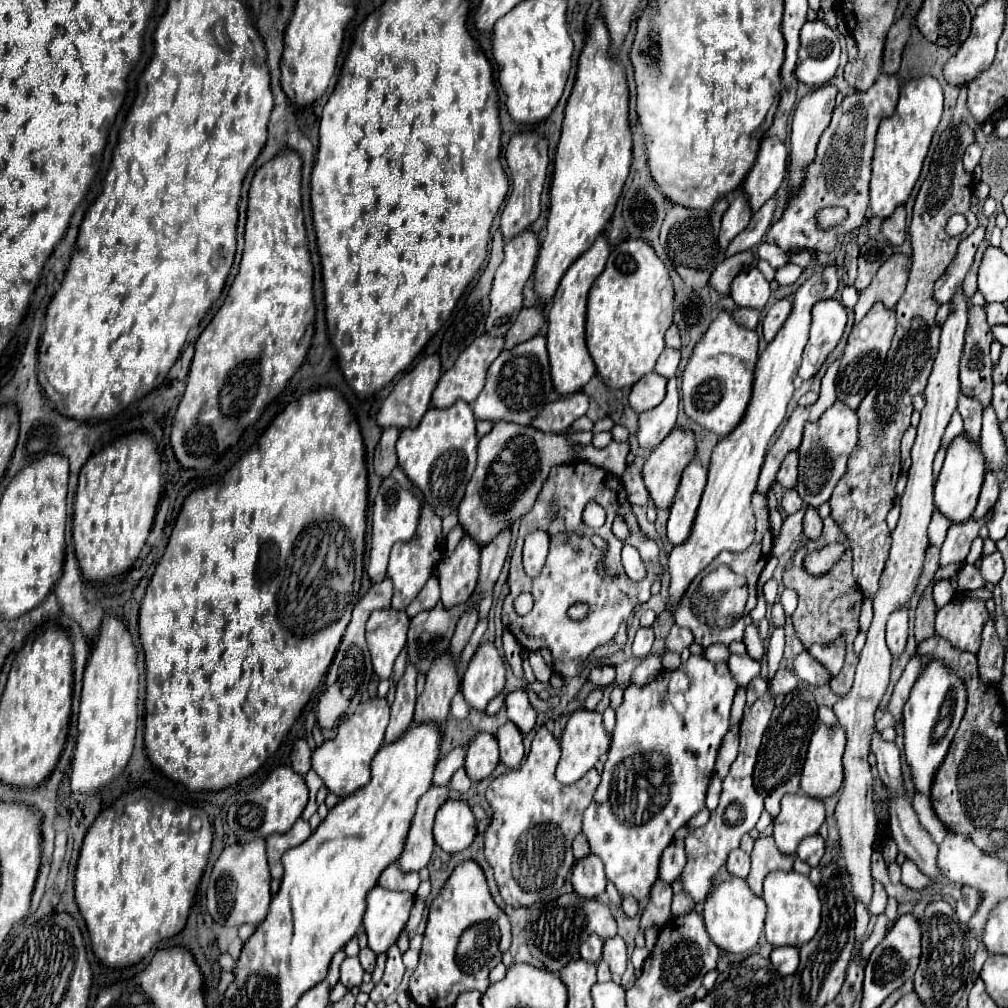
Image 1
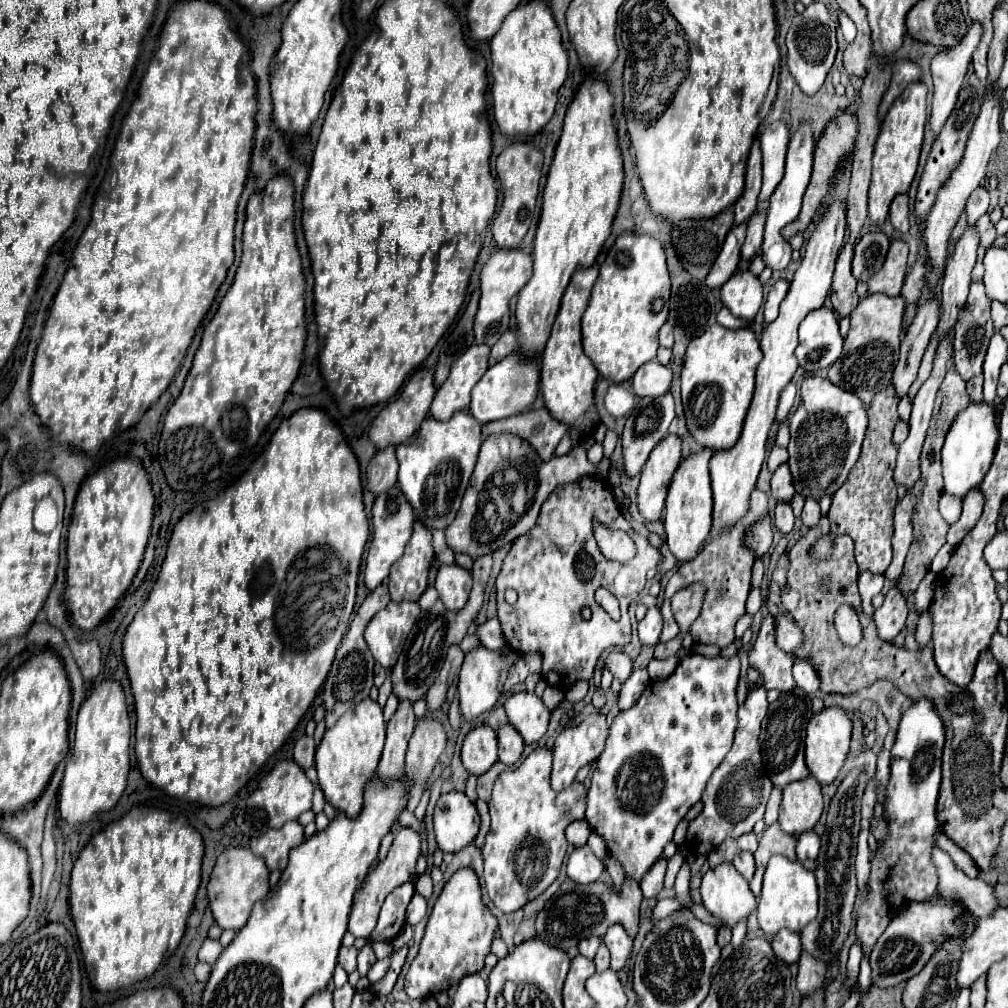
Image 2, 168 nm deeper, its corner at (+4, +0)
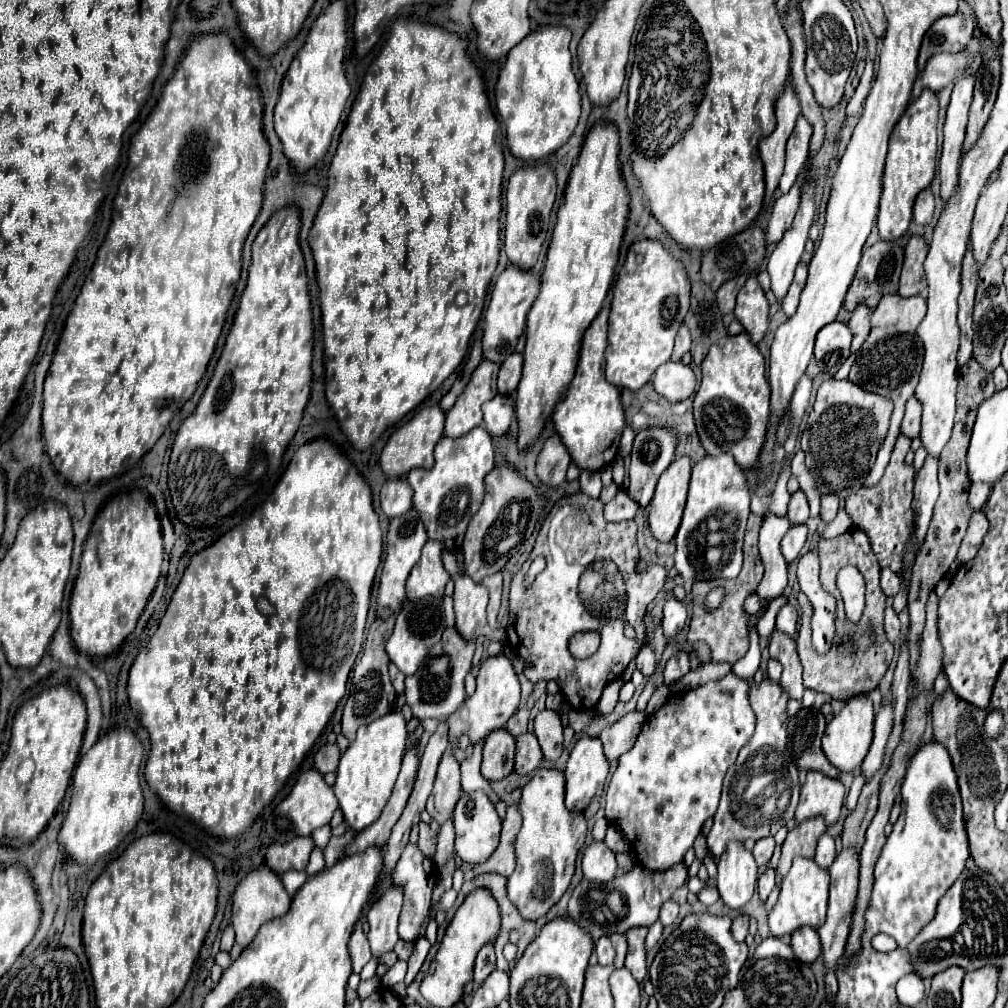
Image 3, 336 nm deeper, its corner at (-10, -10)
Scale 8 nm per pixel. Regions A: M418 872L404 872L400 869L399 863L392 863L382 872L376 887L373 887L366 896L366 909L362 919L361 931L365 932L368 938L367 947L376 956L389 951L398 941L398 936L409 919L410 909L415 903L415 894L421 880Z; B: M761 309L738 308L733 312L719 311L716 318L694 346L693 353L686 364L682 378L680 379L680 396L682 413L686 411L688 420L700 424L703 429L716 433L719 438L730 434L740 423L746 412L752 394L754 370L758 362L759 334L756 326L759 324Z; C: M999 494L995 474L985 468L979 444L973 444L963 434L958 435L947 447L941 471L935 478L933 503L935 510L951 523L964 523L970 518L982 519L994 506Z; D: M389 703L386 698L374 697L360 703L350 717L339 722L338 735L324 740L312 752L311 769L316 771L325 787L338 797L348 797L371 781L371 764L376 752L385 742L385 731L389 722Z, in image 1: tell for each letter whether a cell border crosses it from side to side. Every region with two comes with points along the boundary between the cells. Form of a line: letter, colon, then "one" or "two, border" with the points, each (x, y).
A: two, border (377, 885), (387, 890), (407, 891), (414, 894)
B: two, border (731, 312), (739, 322), (755, 330)
C: two, border (987, 470), (983, 475), (978, 498), (971, 514), (972, 517)
D: one

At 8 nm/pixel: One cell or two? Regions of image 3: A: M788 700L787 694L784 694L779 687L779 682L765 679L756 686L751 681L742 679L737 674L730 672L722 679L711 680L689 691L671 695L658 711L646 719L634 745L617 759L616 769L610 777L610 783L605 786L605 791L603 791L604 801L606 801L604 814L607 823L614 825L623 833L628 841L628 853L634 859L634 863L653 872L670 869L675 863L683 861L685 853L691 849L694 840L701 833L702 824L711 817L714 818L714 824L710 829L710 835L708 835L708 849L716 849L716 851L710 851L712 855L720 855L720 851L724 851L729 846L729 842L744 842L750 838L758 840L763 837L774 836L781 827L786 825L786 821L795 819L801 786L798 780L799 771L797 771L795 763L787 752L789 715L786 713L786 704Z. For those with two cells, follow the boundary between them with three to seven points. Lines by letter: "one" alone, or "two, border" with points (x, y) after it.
A: two, border (751, 683), (748, 700), (755, 717), (754, 730), (724, 775), (720, 798), (713, 816)

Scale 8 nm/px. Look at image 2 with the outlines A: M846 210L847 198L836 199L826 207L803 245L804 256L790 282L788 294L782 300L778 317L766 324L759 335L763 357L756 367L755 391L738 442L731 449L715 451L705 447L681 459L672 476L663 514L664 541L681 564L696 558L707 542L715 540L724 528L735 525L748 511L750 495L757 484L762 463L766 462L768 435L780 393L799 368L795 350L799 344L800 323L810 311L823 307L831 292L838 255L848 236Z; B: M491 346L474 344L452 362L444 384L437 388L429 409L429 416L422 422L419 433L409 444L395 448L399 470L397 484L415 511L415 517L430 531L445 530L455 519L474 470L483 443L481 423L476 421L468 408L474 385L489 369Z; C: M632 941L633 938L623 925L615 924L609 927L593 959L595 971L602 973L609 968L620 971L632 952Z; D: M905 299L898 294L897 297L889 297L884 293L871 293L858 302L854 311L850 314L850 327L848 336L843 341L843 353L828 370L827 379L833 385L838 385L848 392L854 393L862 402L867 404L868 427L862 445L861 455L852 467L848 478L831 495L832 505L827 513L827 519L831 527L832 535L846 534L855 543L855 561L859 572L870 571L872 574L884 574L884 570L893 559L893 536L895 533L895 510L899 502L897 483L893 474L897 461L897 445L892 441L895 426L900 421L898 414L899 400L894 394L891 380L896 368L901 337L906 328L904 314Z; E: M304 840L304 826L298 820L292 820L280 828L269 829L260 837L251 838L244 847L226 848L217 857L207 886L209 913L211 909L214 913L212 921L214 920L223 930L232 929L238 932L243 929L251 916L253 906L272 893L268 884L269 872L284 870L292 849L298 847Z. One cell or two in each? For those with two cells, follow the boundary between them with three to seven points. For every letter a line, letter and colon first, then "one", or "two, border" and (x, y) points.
A: two, border (715, 451), (708, 464), (710, 484), (712, 486), (712, 522), (707, 541)
B: two, border (467, 409), (456, 411), (446, 420), (429, 416)
C: two, border (603, 939), (610, 953), (610, 967)
D: two, border (890, 386), (881, 389), (868, 405)
E: two, border (247, 843), (248, 847), (263, 860), (269, 871)

